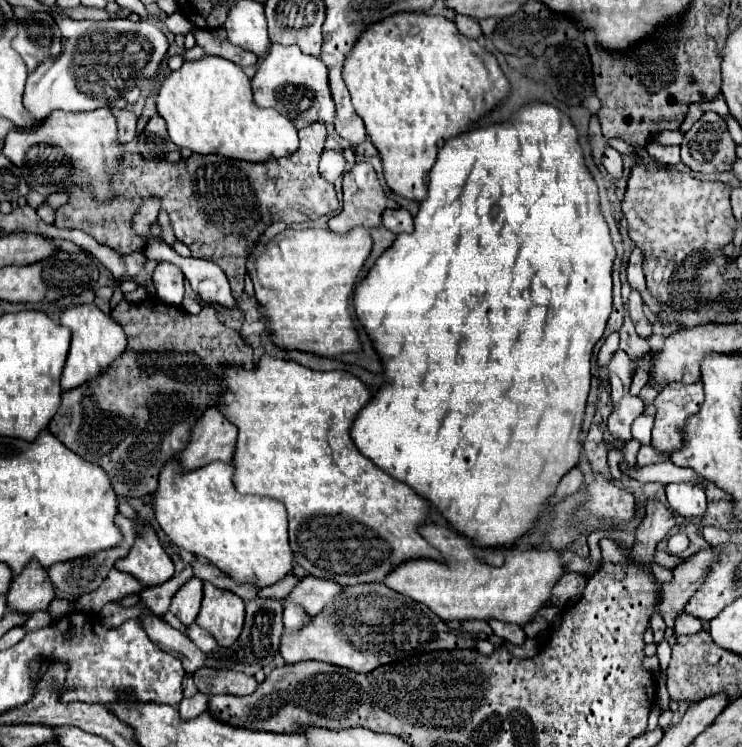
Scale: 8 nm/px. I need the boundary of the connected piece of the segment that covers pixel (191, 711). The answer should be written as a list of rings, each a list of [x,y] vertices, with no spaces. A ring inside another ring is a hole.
[[[196,694],[192,698],[184,698],[180,704],[178,704],[178,714],[182,720],[190,720],[190,718],[196,718],[200,716],[202,712],[206,712],[206,700],[208,696],[206,694]]]

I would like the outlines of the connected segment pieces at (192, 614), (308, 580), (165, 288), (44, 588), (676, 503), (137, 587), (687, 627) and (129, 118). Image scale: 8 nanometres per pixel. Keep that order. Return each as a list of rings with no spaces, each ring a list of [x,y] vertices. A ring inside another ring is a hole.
[[[192,578],[188,580],[172,598],[170,612],[182,622],[182,624],[192,624],[200,612],[202,604],[202,580]]]
[[[306,576],[292,592],[288,598],[294,602],[302,604],[310,616],[320,614],[328,604],[332,604],[340,594],[344,586],[334,582],[334,580],[322,580],[314,576]]]
[[[160,262],[154,270],[154,288],[160,300],[172,306],[180,306],[184,298],[184,274],[174,264]]]
[[[28,564],[22,570],[22,574],[12,582],[6,594],[8,610],[20,612],[20,614],[46,610],[54,596],[56,596],[54,586],[50,584],[46,570],[38,568],[38,564]]]
[[[668,484],[666,496],[670,508],[684,518],[702,518],[706,512],[706,496],[702,486],[694,484]]]
[[[114,568],[114,570],[110,570],[108,578],[102,582],[100,588],[94,590],[92,594],[88,594],[88,602],[90,602],[88,612],[100,612],[100,608],[106,602],[116,602],[116,600],[120,600],[128,594],[140,592],[140,590],[142,590],[142,584],[136,578]]]
[[[682,612],[676,618],[676,626],[674,626],[676,634],[694,634],[694,632],[700,632],[700,630],[702,630],[702,624],[696,616],[690,616],[690,614]]]
[[[110,108],[118,122],[118,136],[122,142],[130,142],[136,136],[136,122],[138,116],[132,110],[122,110],[122,108]]]

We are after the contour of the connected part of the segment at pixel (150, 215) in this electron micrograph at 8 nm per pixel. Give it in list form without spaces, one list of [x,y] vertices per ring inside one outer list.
[[[150,198],[142,204],[142,208],[134,214],[134,230],[138,234],[148,234],[148,226],[158,218],[158,212],[160,212],[160,204],[158,200]]]

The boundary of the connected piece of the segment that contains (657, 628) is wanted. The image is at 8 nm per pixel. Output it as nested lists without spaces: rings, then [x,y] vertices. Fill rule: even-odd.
[[[658,608],[654,610],[654,614],[652,614],[652,618],[650,618],[650,628],[654,630],[654,640],[656,640],[656,642],[660,642],[660,640],[662,640],[662,636],[664,636],[666,624],[664,624],[664,620],[662,620],[662,616],[660,616],[660,610],[658,610]]]

